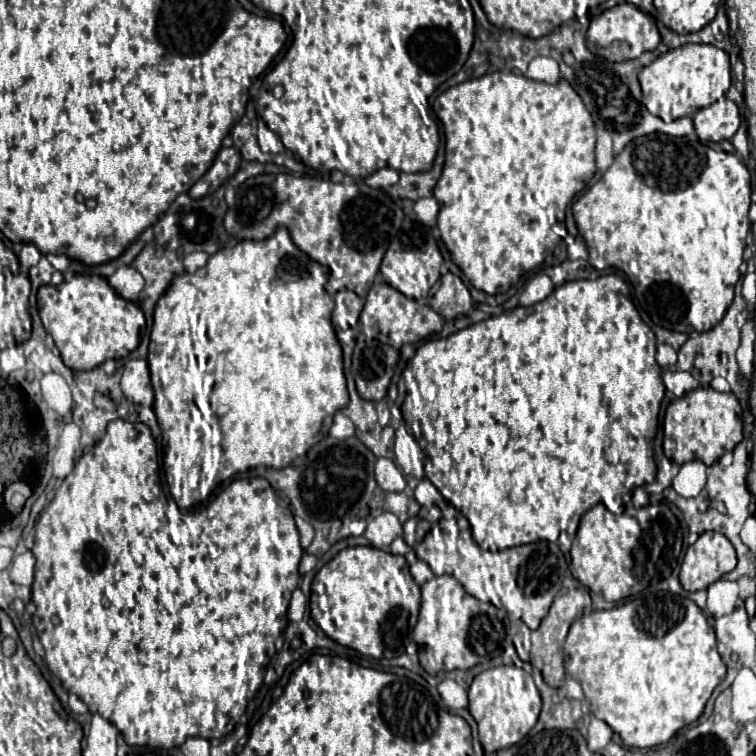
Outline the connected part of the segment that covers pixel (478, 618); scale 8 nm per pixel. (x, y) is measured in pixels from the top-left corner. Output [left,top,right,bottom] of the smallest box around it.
[413,575,505,675]

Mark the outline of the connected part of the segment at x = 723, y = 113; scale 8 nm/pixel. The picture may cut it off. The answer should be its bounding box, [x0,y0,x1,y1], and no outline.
[693,99,741,143]

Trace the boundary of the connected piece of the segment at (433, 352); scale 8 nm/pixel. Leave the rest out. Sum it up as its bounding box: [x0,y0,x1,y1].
[395,273,665,551]

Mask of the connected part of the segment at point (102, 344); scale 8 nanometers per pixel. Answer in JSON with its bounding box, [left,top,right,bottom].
[37,275,145,371]

